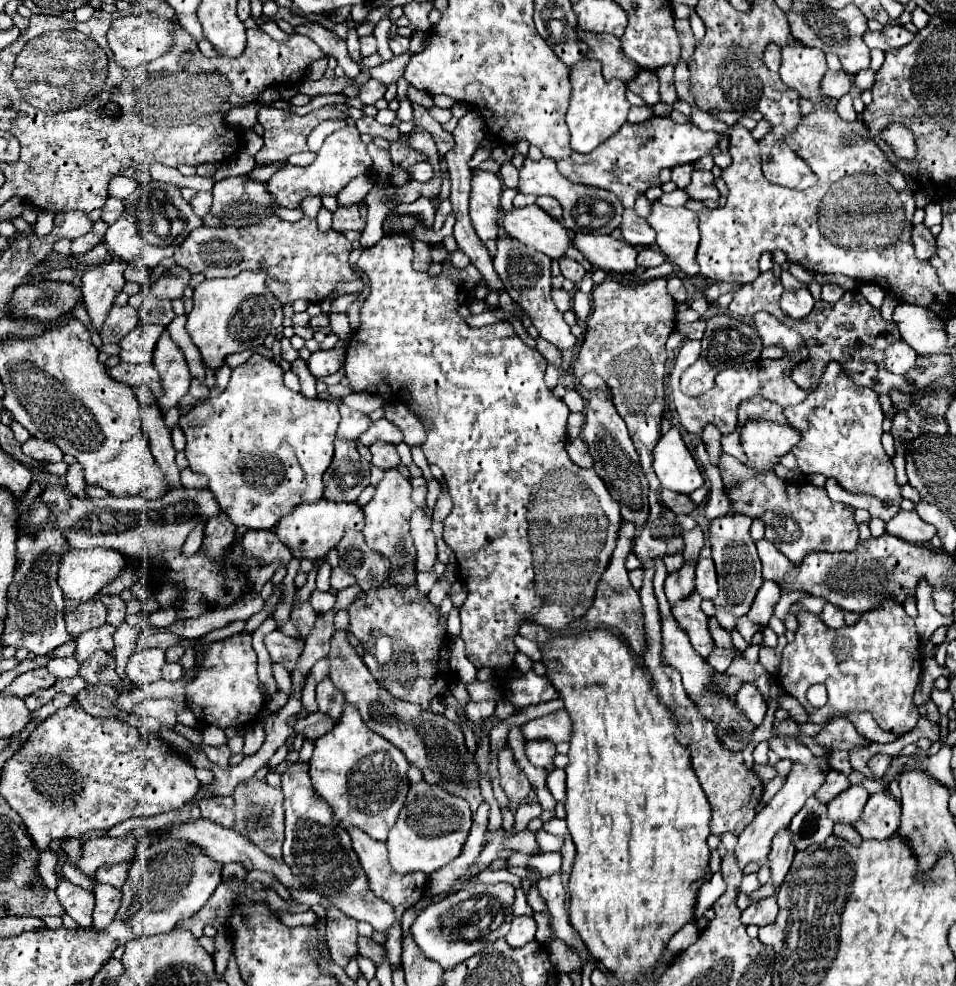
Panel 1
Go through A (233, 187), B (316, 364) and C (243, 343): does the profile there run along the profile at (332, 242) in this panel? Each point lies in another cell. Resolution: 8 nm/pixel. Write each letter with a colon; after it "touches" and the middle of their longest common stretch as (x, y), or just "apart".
A: touches (250, 224)
B: apart
C: touches (252, 269)

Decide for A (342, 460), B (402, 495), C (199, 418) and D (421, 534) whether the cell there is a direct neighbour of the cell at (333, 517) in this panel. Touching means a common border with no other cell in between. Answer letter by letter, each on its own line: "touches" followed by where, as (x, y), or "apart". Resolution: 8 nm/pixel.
A: touches (338, 501)
B: touches (362, 519)
C: touches (292, 508)
D: apart

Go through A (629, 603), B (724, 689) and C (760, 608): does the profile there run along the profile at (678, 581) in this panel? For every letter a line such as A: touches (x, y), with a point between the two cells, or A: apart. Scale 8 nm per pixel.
A: apart
B: touches (664, 591)
C: apart

